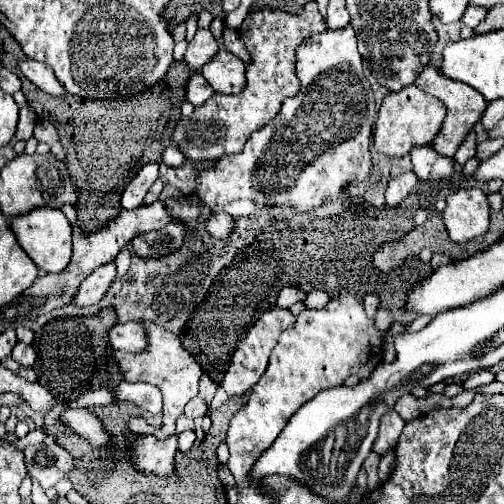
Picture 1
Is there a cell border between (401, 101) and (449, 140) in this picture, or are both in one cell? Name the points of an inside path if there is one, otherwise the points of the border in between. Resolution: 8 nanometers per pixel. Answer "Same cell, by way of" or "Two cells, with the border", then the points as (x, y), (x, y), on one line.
Two cells, with the border (414, 85), (425, 92), (425, 94), (430, 94), (439, 99), (446, 108), (443, 125), (430, 145)

